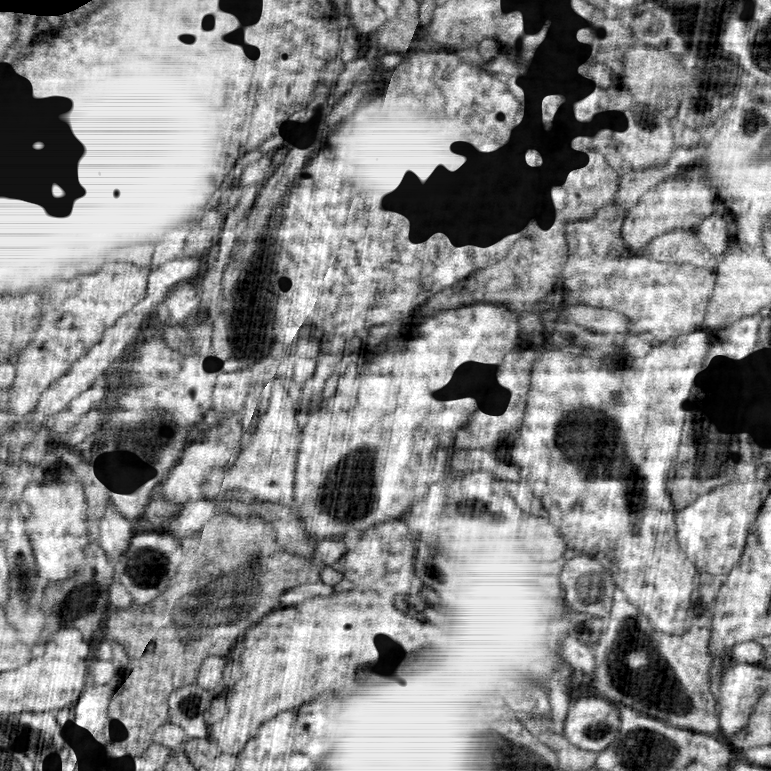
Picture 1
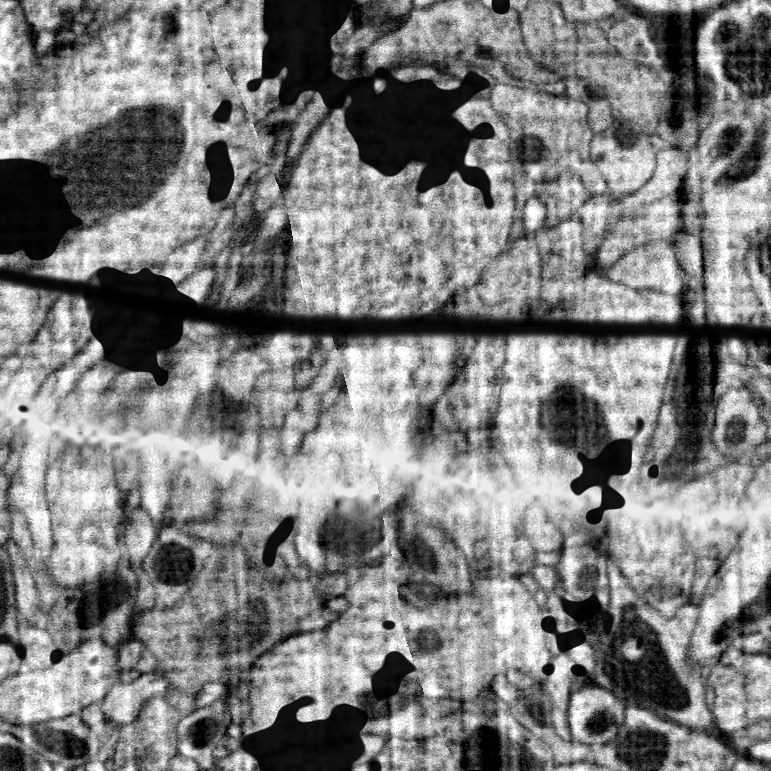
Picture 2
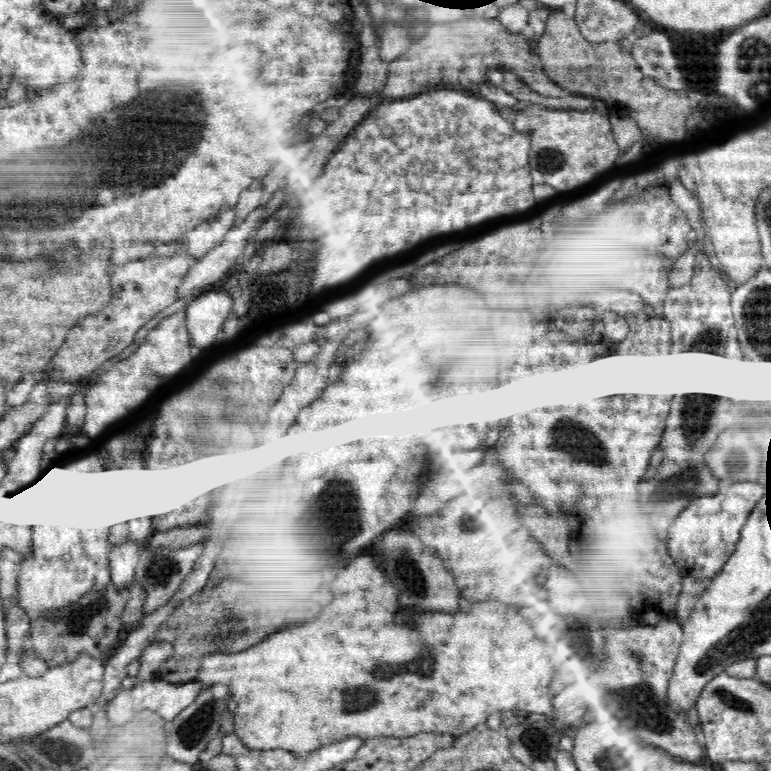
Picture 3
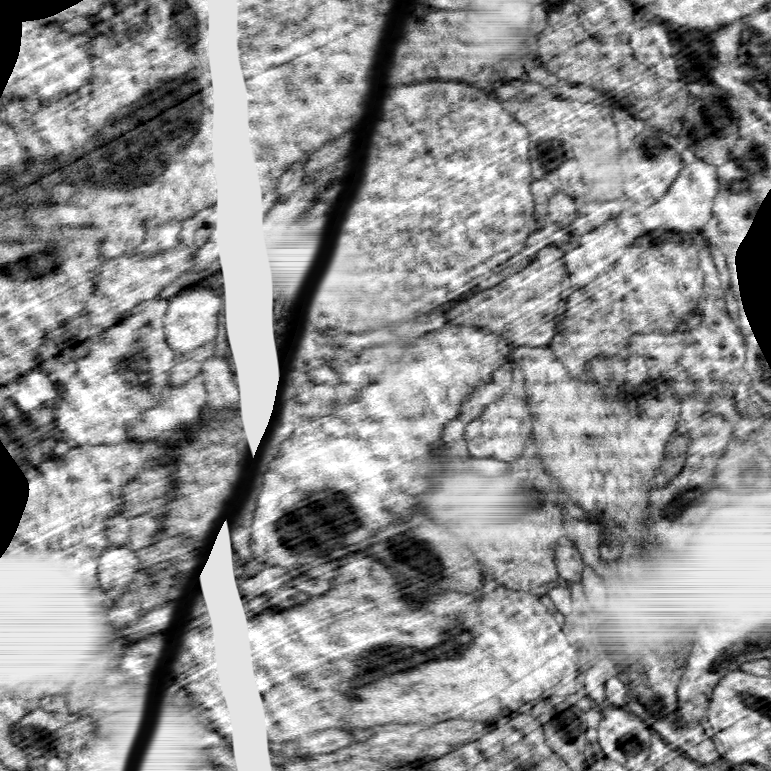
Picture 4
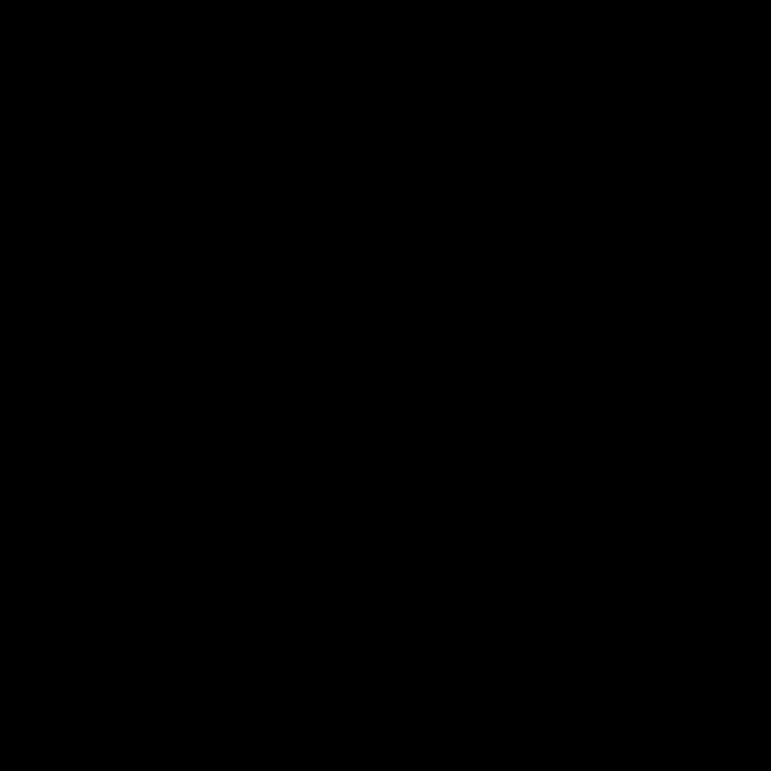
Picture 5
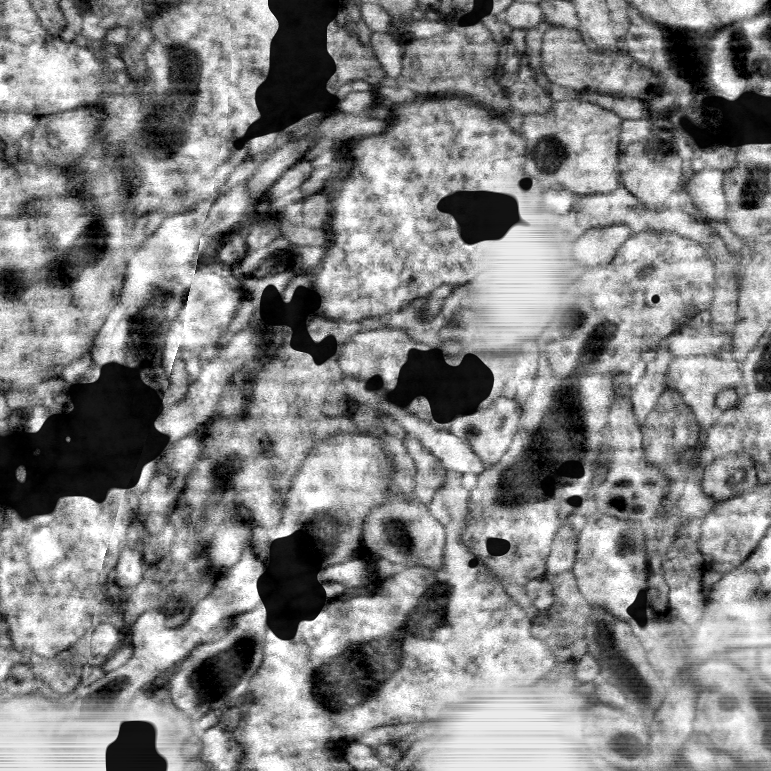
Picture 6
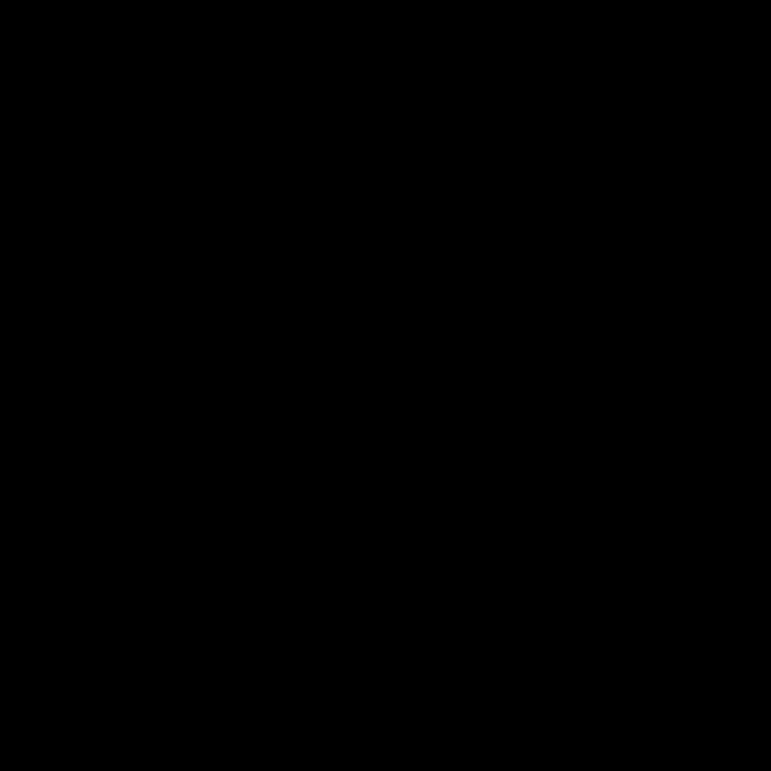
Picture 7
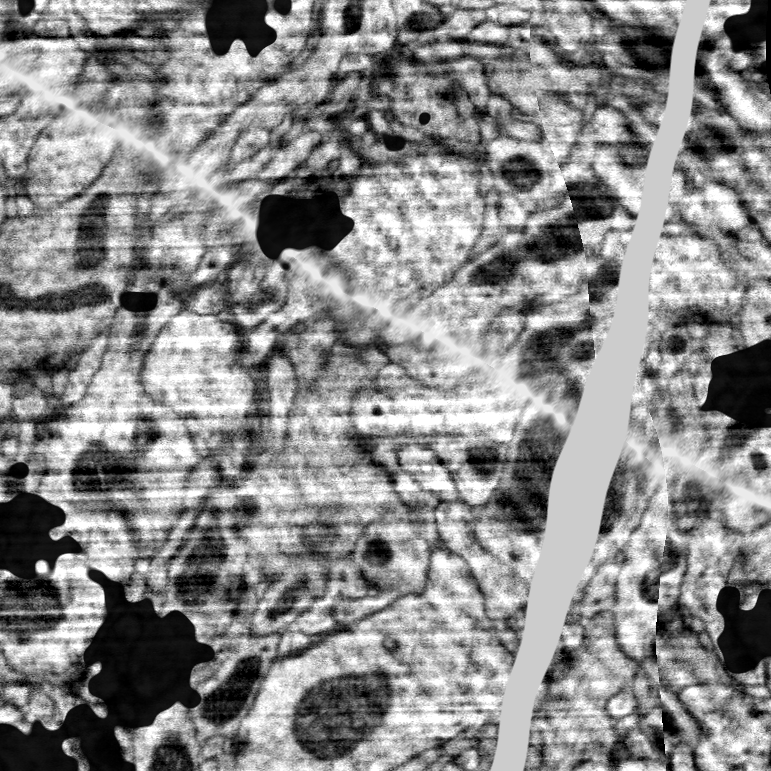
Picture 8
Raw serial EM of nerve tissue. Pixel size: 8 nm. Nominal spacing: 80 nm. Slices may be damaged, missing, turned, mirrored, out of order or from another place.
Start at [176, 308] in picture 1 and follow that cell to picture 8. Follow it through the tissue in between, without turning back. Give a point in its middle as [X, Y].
[194, 364]

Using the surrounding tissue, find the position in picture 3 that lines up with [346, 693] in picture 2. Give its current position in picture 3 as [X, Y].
[330, 687]

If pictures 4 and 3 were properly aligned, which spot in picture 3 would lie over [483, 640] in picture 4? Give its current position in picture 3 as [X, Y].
[449, 655]

